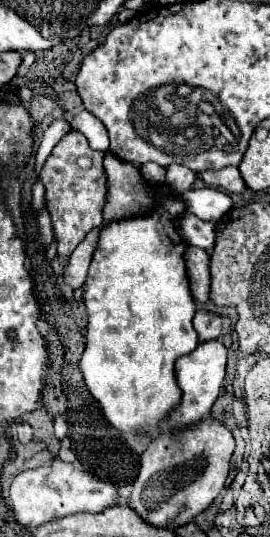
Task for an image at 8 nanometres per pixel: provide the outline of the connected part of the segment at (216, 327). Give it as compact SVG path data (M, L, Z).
M196 310L194 314L194 330L198 332L198 340L206 342L206 340L214 340L220 336L222 332L222 316L216 312L208 312L208 310Z

